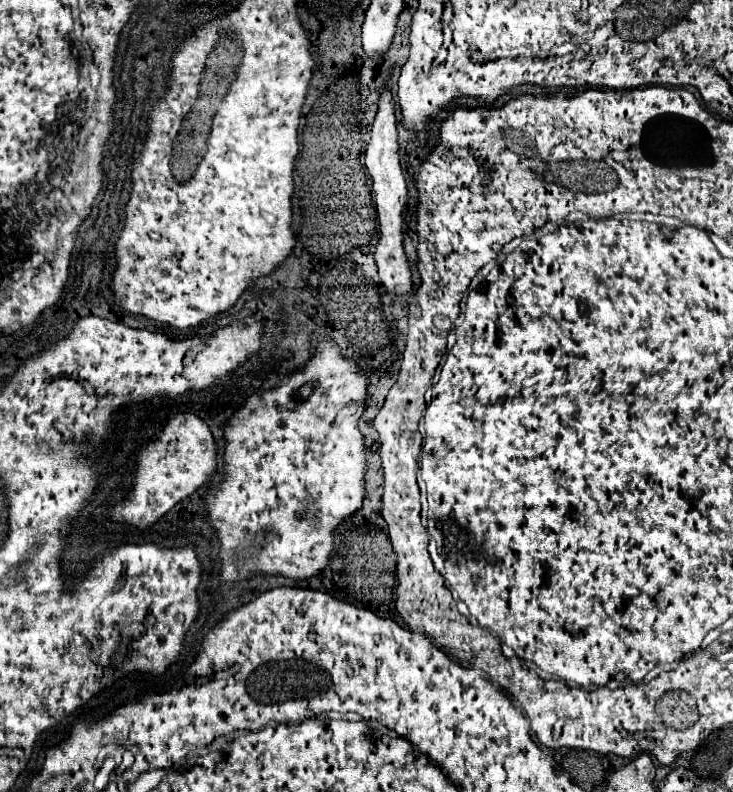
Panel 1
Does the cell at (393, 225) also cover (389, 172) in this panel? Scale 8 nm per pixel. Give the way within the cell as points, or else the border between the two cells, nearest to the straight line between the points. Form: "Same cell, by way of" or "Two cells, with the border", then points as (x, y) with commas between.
Same cell, by way of (392, 193)

